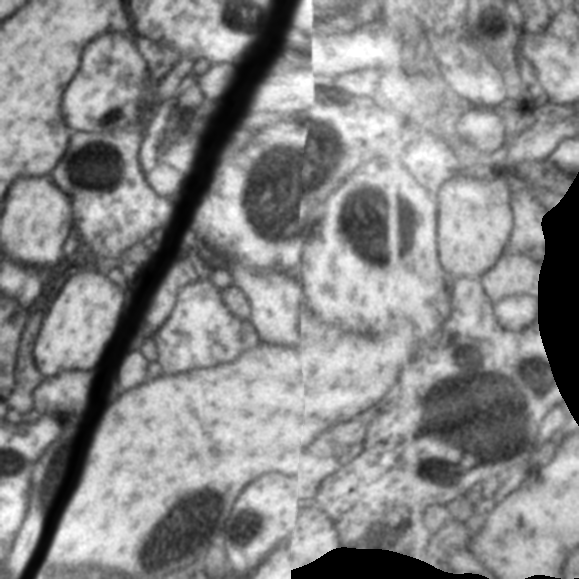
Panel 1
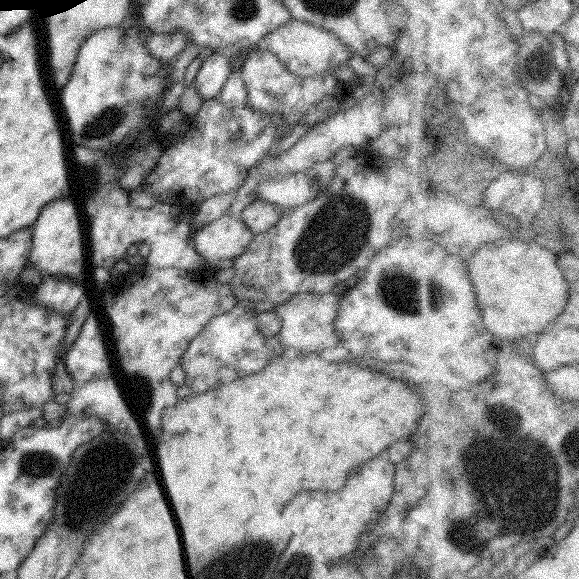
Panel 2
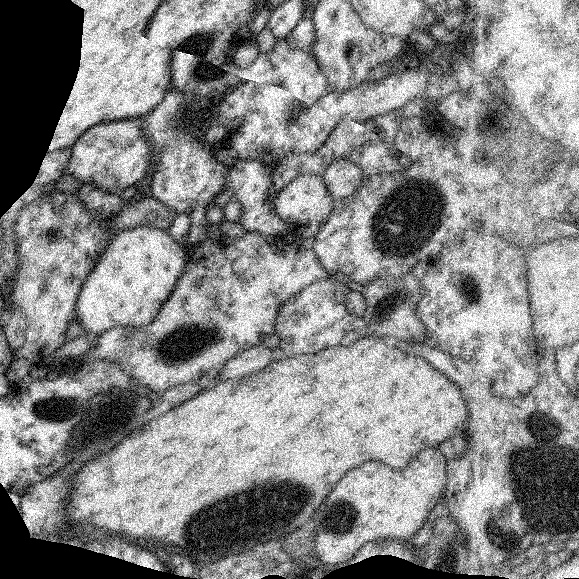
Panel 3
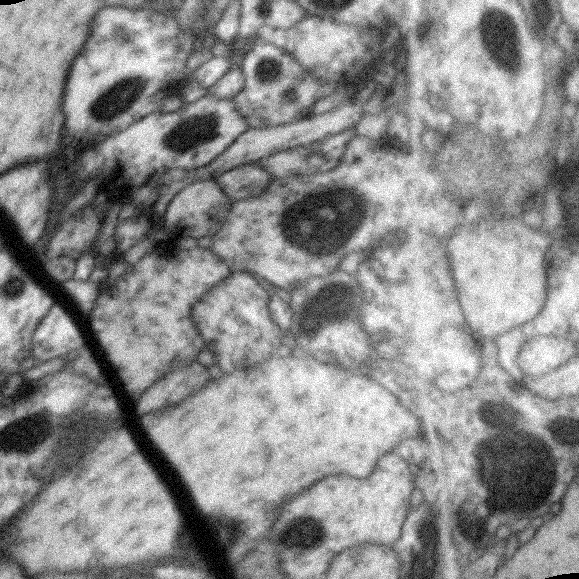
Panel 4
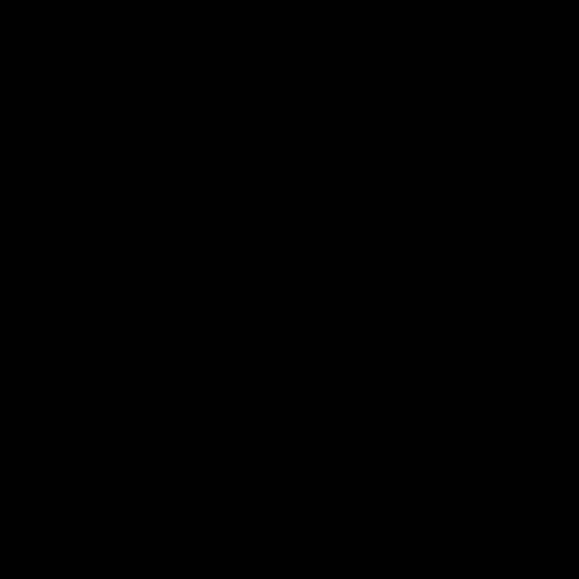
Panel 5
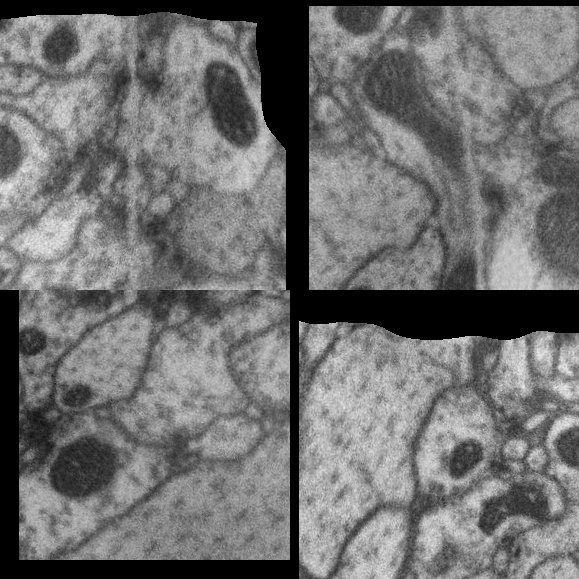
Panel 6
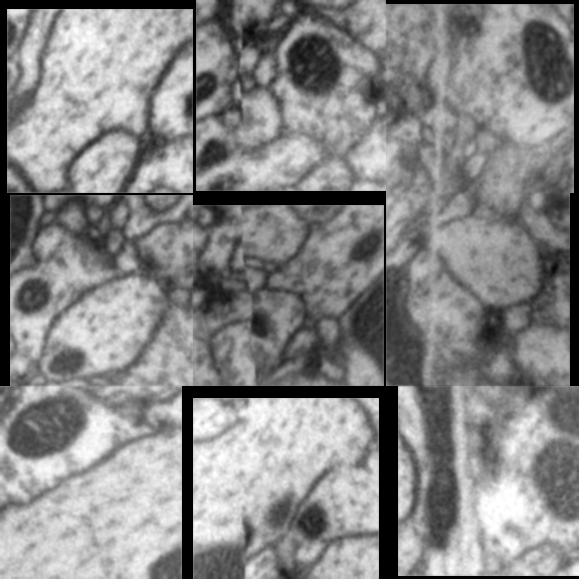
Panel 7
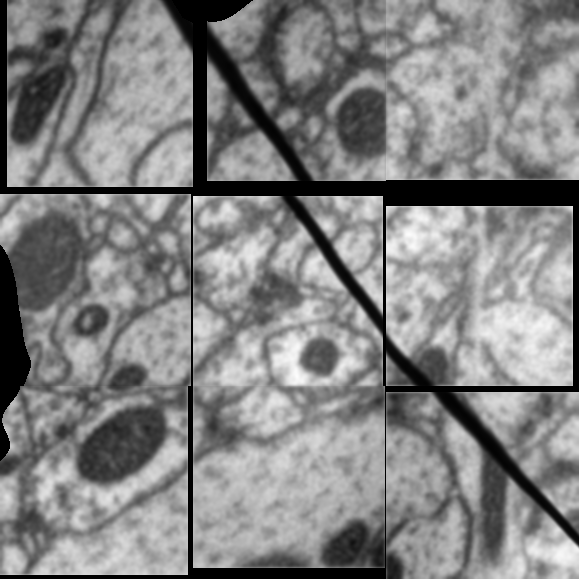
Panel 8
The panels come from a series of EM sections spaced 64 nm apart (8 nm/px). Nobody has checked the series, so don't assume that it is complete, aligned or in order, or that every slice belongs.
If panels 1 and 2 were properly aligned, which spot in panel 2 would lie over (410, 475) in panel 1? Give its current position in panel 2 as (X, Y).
(434, 534)

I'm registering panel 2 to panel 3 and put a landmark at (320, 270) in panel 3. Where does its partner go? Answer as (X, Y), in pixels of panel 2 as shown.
(236, 300)

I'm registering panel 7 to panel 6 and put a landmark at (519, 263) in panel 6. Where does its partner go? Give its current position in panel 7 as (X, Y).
(509, 508)

